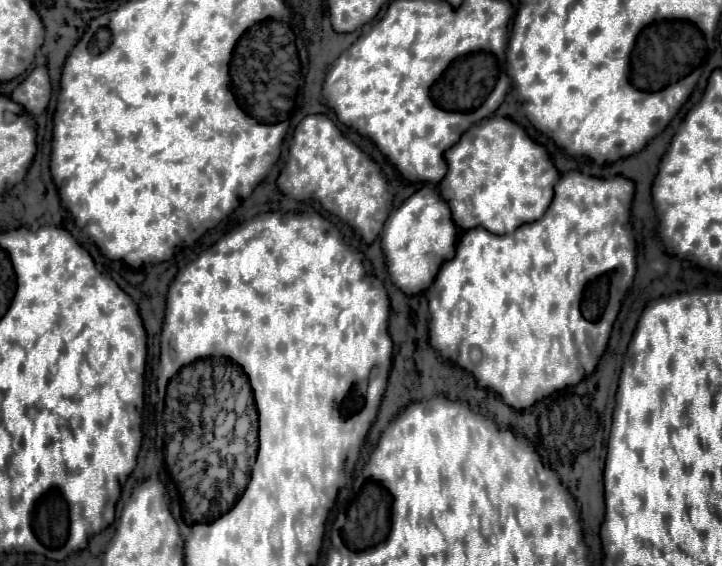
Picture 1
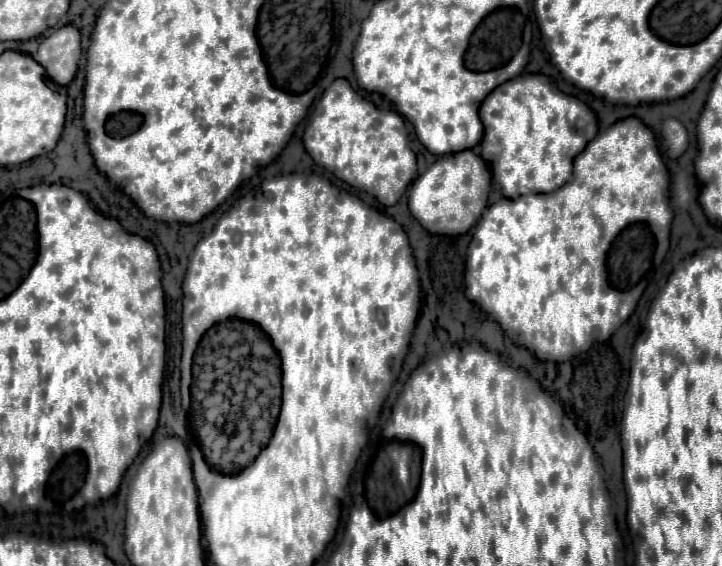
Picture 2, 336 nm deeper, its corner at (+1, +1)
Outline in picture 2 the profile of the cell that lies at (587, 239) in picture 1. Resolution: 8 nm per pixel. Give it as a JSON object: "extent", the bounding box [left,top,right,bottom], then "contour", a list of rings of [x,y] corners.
{"extent":[466,118,672,362],"contour":[[[624,118],[612,124],[608,130],[604,130],[598,138],[588,142],[584,152],[576,158],[574,164],[574,176],[558,190],[548,194],[524,194],[520,198],[502,198],[488,206],[478,220],[476,228],[472,230],[472,240],[468,246],[468,262],[466,262],[466,296],[476,302],[484,312],[494,318],[504,332],[518,344],[532,350],[540,360],[554,360],[554,362],[566,362],[568,358],[574,358],[578,352],[590,350],[596,342],[608,340],[616,328],[622,324],[620,312],[622,306],[636,306],[636,298],[632,296],[632,290],[640,284],[642,276],[654,266],[658,258],[662,258],[668,252],[670,244],[670,228],[672,228],[672,208],[668,202],[668,186],[670,186],[670,174],[668,168],[660,156],[660,150],[656,146],[654,132],[640,120],[640,118]]]}

